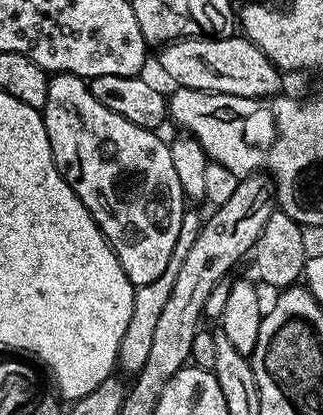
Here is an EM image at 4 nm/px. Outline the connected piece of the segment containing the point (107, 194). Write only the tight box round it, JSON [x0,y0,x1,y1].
[40,73,188,287]

